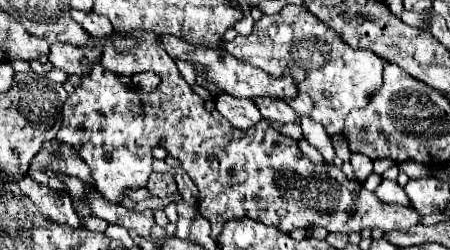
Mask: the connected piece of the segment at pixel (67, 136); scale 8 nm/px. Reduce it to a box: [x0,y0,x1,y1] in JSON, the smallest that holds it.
[54,62,422,234]

